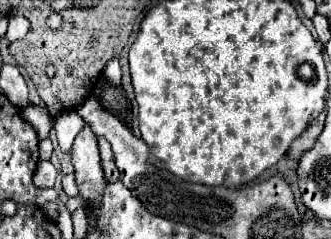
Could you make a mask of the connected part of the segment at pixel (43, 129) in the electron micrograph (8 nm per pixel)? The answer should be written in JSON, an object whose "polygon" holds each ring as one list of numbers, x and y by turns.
{"polygon":[[31,105,31,107,23,109,23,115,25,115,25,119,35,127,39,139,45,139,45,137,49,135,49,129,51,129,51,117,49,117,49,113,47,113,43,107]]}

